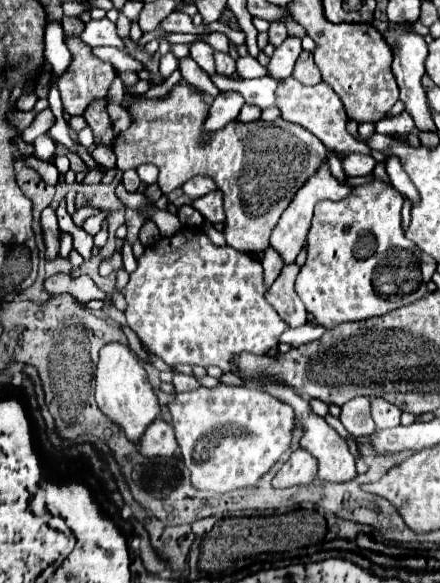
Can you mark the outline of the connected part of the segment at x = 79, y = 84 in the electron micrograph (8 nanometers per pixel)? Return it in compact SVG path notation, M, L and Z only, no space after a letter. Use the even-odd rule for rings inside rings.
M75 36L73 38L65 38L65 44L73 52L73 62L67 68L67 72L59 78L57 86L59 86L61 100L63 100L63 110L67 114L71 114L71 116L83 116L83 112L89 108L91 102L107 98L111 82L117 76L117 70L111 64L107 64L107 62L99 60L97 56L93 56L91 48L87 44L83 44L79 38L75 38Z

